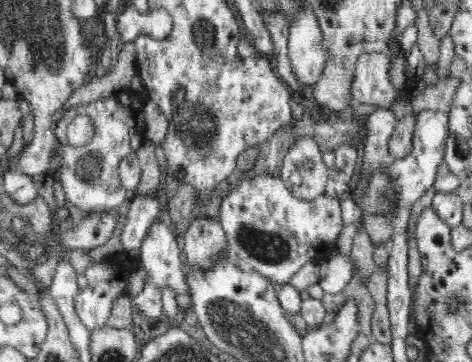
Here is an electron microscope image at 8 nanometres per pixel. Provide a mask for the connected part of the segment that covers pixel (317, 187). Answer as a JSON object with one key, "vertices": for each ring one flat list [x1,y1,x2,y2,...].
{"vertices":[[302,139,286,153,280,177,292,194,310,201,325,194,330,171,322,161,318,143,312,139]]}

